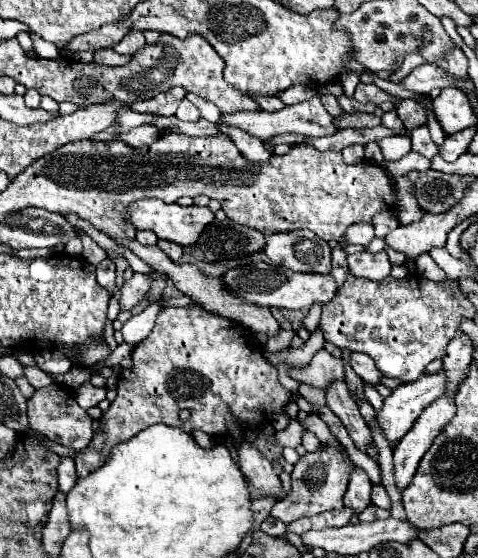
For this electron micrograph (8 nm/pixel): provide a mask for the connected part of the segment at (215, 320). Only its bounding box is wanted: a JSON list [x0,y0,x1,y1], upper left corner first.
[75,306,291,478]

